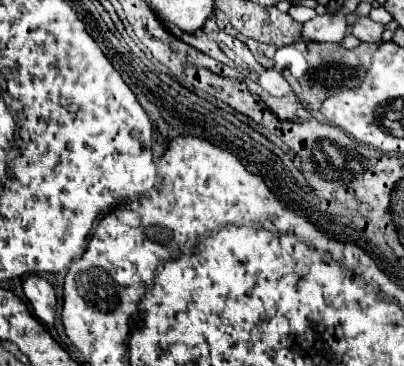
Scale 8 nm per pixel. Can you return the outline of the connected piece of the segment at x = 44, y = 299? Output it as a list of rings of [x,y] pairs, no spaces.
[[[28,276],[24,280],[24,294],[30,300],[38,320],[42,320],[46,326],[54,326],[54,320],[56,320],[54,288],[40,276]]]

